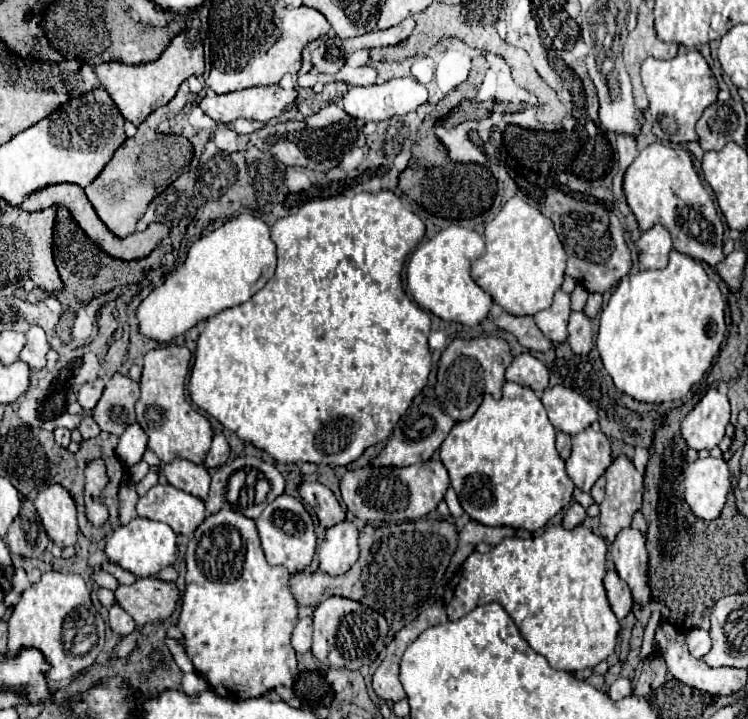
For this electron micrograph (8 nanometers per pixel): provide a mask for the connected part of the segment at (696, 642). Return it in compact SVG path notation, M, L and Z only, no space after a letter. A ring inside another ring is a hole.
M693 628L687 634L687 646L689 646L691 656L703 658L711 650L711 636L709 636L709 632L701 630L701 628Z

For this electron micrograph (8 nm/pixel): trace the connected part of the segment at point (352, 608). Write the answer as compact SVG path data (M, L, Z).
M327 598L313 612L313 656L333 668L359 670L371 664L385 648L387 622L375 610L349 600L349 598Z

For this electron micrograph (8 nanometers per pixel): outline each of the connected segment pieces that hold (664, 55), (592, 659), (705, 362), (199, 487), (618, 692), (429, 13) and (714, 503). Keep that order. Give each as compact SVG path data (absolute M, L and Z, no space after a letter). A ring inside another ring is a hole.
M643 4L639 8L637 26L629 34L629 38L623 46L623 60L625 60L627 72L631 76L631 82L633 82L633 98L635 98L635 108L637 110L645 112L647 106L649 106L647 96L645 96L645 88L643 88L641 76L639 76L641 60L645 60L649 56L653 56L657 60L671 60L675 54L677 54L675 44L665 44L665 42L657 40L655 28L653 28L651 4Z
M583 524L575 528L551 526L547 532L535 538L503 538L489 552L473 552L457 570L453 580L445 590L445 610L449 620L459 620L469 614L473 608L487 602L499 602L507 614L513 618L521 636L529 646L545 656L555 670L585 670L597 666L605 660L615 644L621 630L619 620L615 618L607 594L603 588L603 578L607 574L607 544L601 536L593 534Z
M673 250L667 268L645 270L621 278L599 316L597 350L605 372L613 378L613 384L619 392L631 396L637 402L663 404L687 396L691 386L697 384L711 368L713 358L719 354L723 338L725 302L719 286L707 276L701 262Z
M173 460L171 464L165 464L165 478L171 486L189 492L201 500L207 500L211 476L203 466L187 460Z
M619 676L619 678L611 684L611 688L609 688L609 696L611 696L613 700L621 700L621 698L631 696L631 694L633 694L631 682L629 682L627 678L623 678L623 676Z
M433 2L429 8L419 12L415 16L417 26L413 34L389 48L375 48L371 50L371 60L405 60L411 56L427 54L441 38L459 38L459 12L463 12L463 4L457 6L447 6L443 2Z
M703 458L685 470L685 502L703 520L715 520L725 506L731 476L723 458Z

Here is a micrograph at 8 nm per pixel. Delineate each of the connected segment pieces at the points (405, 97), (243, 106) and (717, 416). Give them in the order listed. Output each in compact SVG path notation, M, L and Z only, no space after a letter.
M395 78L395 80L383 82L383 84L351 88L343 96L343 108L351 118L371 120L371 122L381 122L381 120L389 120L393 116L403 116L407 112L417 110L423 102L427 102L427 90L415 78Z
M281 86L247 88L229 94L205 94L199 102L201 110L219 124L229 124L237 118L269 122L281 116L297 98L297 90L283 90Z
M711 388L681 422L681 434L689 448L711 450L715 448L729 424L729 398Z

